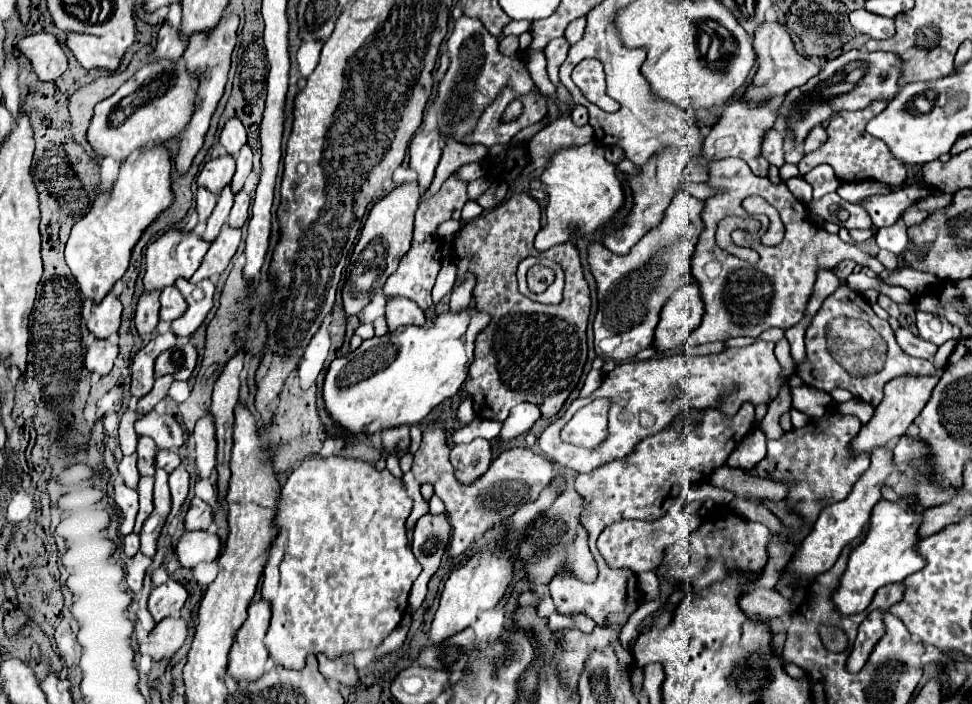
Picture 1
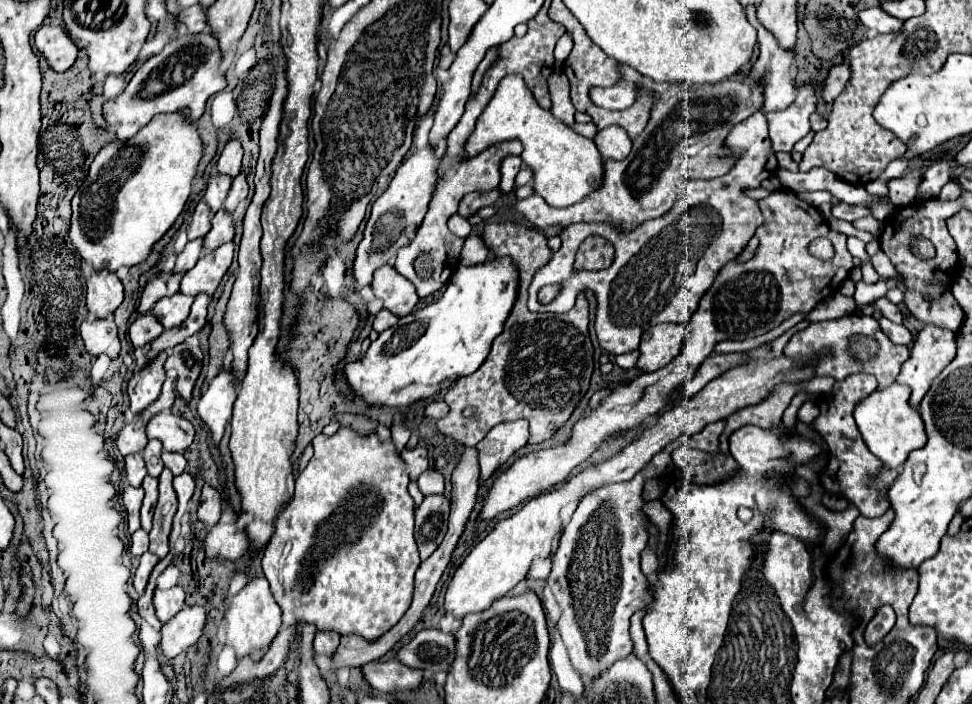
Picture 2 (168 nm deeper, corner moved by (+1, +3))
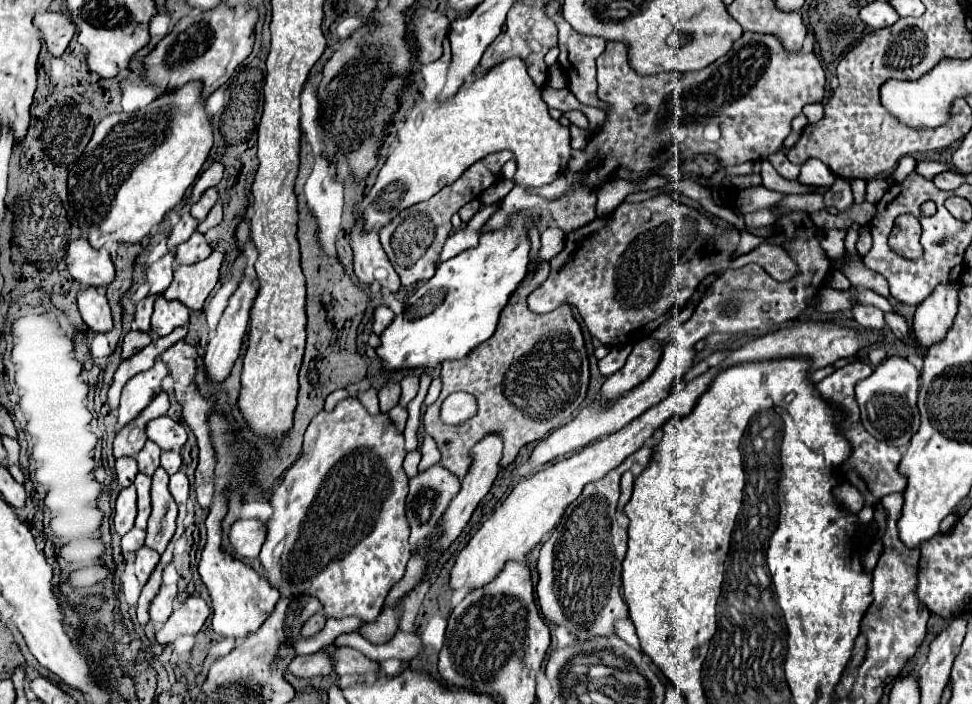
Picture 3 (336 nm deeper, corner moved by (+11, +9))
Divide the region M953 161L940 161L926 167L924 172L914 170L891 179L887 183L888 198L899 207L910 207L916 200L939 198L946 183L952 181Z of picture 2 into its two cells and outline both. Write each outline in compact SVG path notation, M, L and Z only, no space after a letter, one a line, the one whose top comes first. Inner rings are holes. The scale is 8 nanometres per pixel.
M940 161L926 167L922 172L921 182L917 186L915 200L939 198L942 187L952 181L954 167L953 161Z
M914 170L906 172L906 175L891 179L887 183L888 198L899 207L910 207L916 202L916 192L921 182L922 171Z

